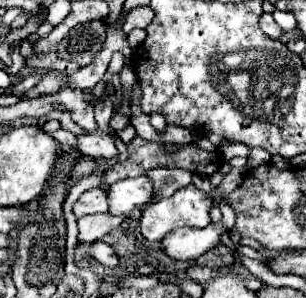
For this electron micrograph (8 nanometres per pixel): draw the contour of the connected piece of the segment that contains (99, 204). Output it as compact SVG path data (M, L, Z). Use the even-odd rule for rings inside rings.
M105 188L87 190L73 204L73 214L77 218L81 218L85 214L103 214L103 212L107 212L107 194L105 194Z

